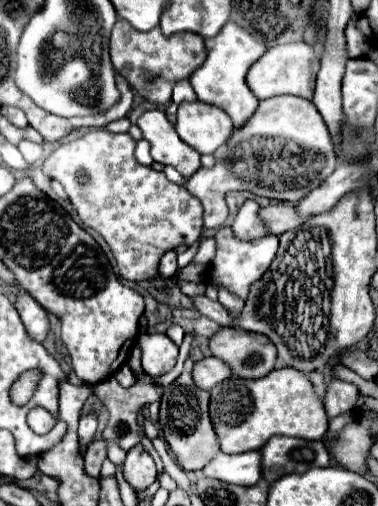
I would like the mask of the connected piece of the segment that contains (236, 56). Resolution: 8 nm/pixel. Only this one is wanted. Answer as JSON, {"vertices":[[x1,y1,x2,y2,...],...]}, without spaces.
{"vertices":[[228,22,214,38,206,40,206,52,208,56,204,64,192,72,190,84,198,100,222,108,224,112,230,114,234,126,240,126,252,116,252,112,258,106,258,98,250,92,244,78,248,68,266,52,266,46,260,44,250,32,244,32,244,28,240,28,238,24]]}

